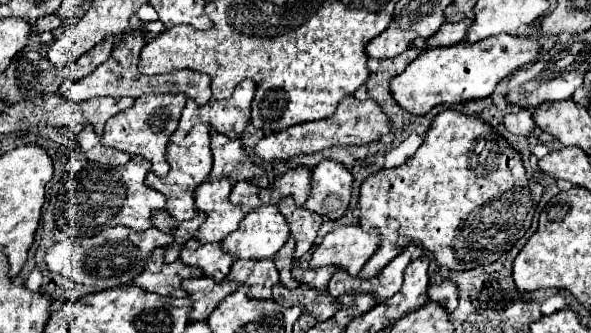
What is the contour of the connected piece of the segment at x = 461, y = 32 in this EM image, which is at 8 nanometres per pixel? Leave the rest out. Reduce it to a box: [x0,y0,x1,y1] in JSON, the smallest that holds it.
[414,19,472,49]

